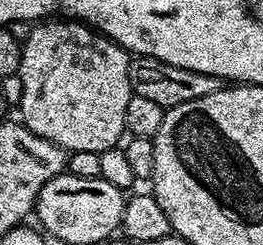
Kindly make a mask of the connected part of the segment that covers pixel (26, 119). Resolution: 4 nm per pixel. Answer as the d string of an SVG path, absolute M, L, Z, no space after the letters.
M42 20L34 28L35 30L30 35L25 35L22 43L22 59L20 60L20 68L17 73L22 77L22 83L24 84L22 104L20 107L20 113L22 113L21 121L33 134L40 136L44 140L48 140L52 144L56 144L61 150L67 152L96 152L97 154L103 154L106 150L115 149L123 141L126 134L124 112L128 109L128 100L132 93L130 89L131 55L126 53L126 49L123 46L117 46L112 39L105 38L103 34L91 30L89 26L85 26L82 22L73 20Z

